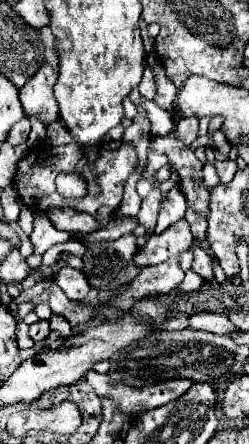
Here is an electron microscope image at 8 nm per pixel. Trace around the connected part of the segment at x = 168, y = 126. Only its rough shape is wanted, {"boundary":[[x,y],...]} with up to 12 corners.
{"boundary":[[137,87],[129,98],[147,111],[151,133],[167,137],[175,123],[169,111],[145,99]]}

